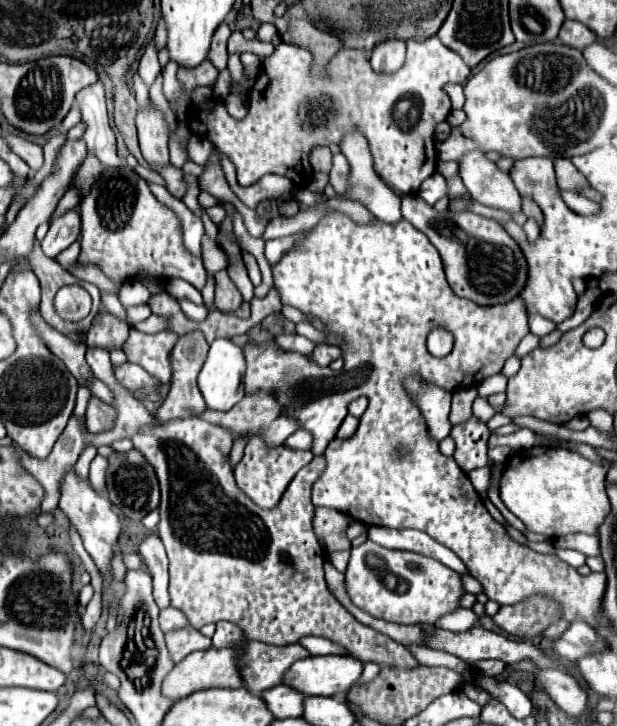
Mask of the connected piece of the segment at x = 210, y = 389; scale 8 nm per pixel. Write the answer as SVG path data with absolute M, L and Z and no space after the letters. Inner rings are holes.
M214 339L208 351L208 359L198 375L198 387L204 395L206 405L216 411L228 411L236 403L240 403L240 399L244 399L244 385L242 385L244 371L246 371L246 359L242 347L234 345L230 339Z

